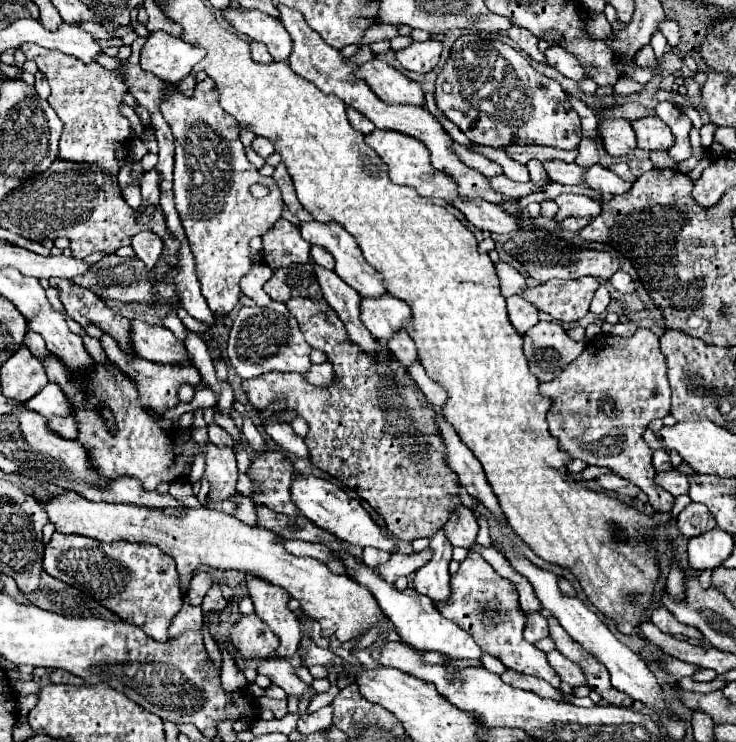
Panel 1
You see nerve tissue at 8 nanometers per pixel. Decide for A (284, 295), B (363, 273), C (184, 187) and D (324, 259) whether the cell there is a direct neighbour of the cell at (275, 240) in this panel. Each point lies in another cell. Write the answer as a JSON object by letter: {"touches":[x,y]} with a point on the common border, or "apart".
{"A":{"touches":[292,264]},"B":{"touches":[301,235]},"C":{"touches":[270,227]},"D":{"touches":[310,253]}}

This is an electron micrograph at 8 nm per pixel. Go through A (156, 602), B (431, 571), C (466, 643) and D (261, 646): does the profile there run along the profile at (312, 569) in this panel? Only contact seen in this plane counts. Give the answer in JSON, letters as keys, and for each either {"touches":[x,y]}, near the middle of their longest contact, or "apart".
{"A":{"touches":[124,541]},"B":"apart","C":{"touches":[373,597]},"D":"apart"}

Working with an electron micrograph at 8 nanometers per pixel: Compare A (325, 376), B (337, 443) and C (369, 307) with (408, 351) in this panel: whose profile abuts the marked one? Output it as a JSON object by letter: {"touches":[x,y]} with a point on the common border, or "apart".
{"A":"apart","B":{"touches":[394,357]},"C":{"touches":[392,334]}}

